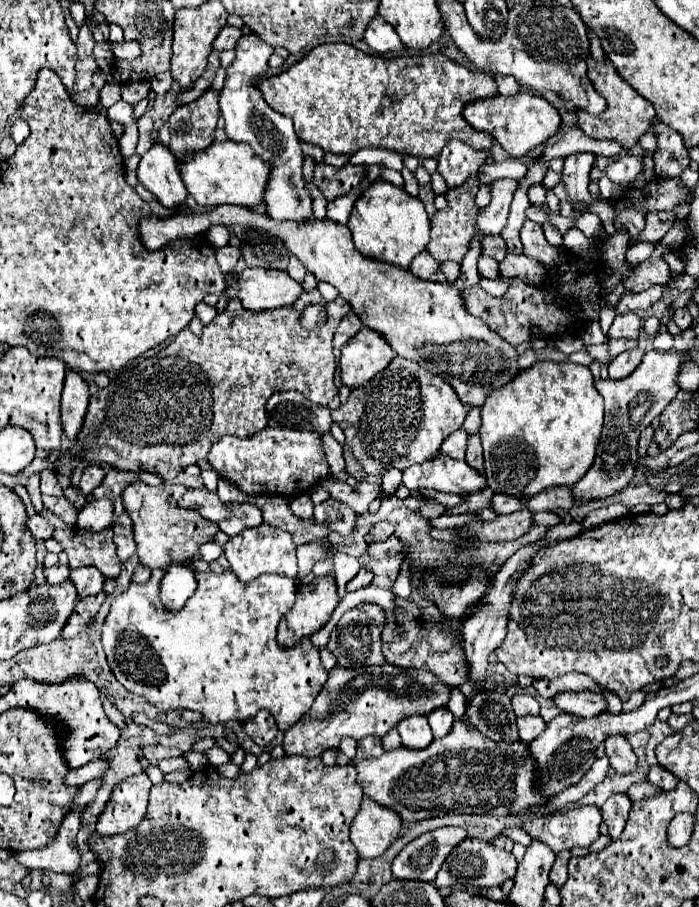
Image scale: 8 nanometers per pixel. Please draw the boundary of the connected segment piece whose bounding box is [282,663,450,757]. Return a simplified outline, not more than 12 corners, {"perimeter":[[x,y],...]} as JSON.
{"perimeter":[[334,667],[286,755],[386,735],[446,707],[430,671]]}

